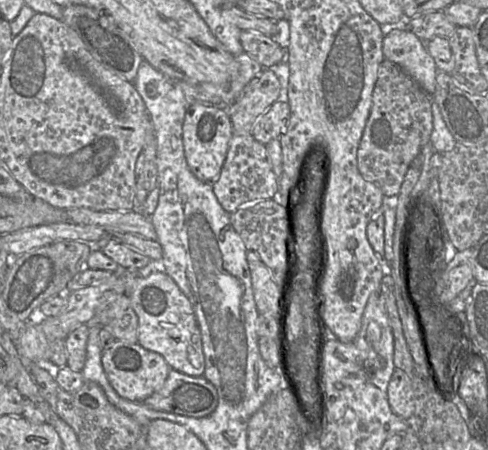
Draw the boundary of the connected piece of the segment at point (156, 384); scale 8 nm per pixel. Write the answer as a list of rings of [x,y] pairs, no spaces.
[[[116,340],[108,349],[102,351],[102,366],[116,393],[122,398],[142,403],[159,390],[170,372],[170,367],[158,353],[144,349],[138,343]]]

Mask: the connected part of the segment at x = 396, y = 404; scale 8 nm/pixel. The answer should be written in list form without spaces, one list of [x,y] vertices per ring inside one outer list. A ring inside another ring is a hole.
[[[395,368],[387,387],[387,400],[392,412],[400,418],[409,419],[415,412],[415,393],[411,379]]]

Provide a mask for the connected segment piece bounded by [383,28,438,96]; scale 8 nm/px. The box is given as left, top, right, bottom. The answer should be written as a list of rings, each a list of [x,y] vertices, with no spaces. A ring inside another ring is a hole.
[[[399,28],[386,29],[383,54],[385,59],[412,77],[429,96],[434,93],[438,68],[426,48],[426,42],[413,32]]]

